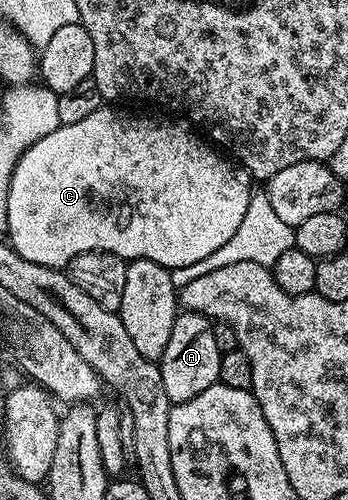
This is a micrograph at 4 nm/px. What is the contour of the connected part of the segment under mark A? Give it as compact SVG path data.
M193 311L180 312L172 325L164 353L159 360L163 389L170 404L185 403L219 381L219 361L222 353L217 349L211 321Z

